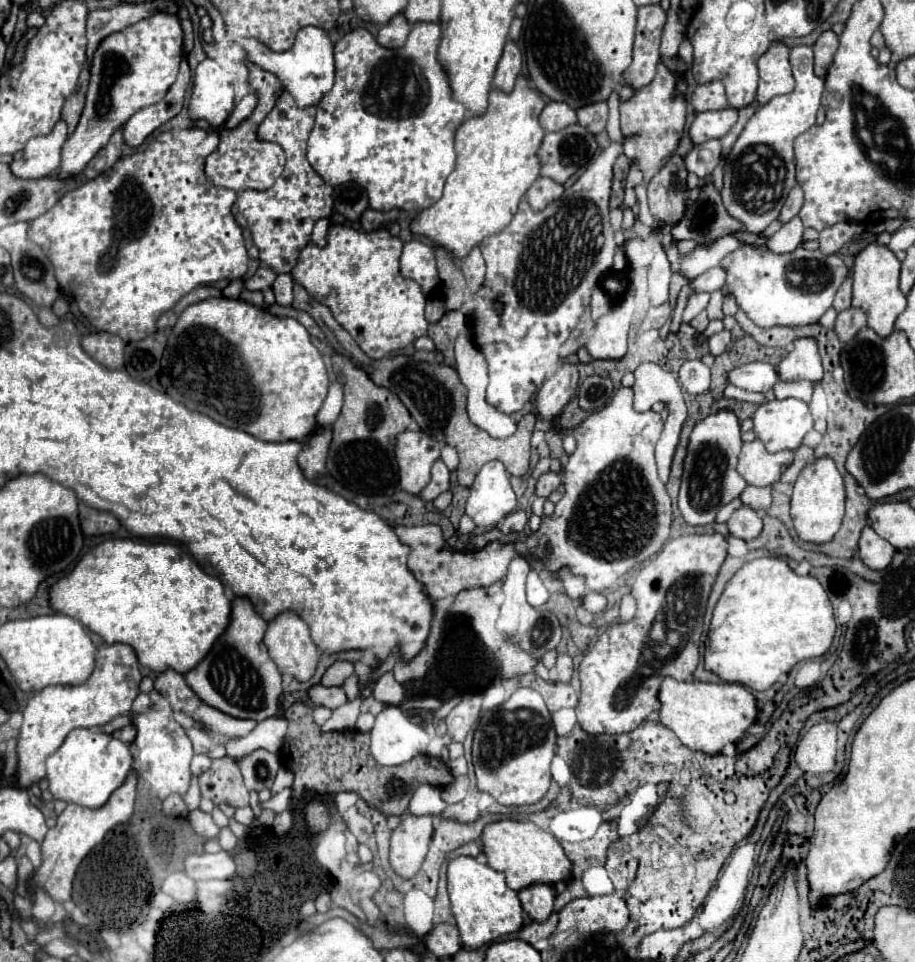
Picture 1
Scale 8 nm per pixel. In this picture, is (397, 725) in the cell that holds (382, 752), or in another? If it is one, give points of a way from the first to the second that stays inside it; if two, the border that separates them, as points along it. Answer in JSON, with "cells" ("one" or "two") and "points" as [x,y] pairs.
{"cells":"one","points":[[384,744]]}

